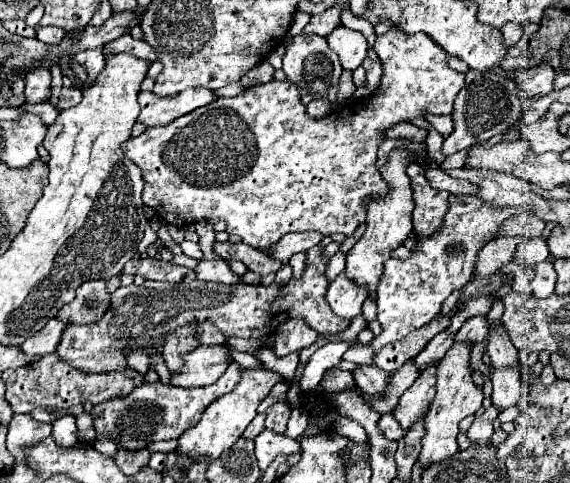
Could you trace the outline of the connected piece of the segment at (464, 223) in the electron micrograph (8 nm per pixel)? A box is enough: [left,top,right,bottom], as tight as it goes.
[371,196,529,354]

